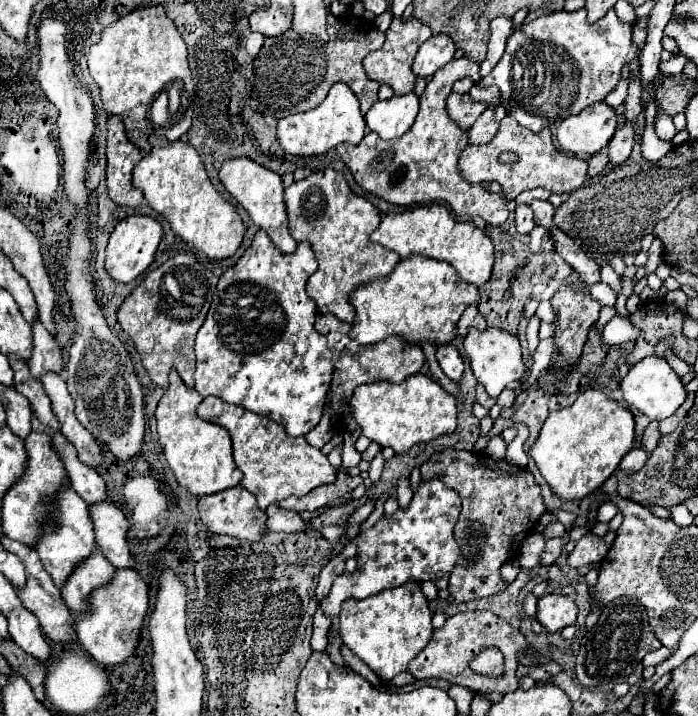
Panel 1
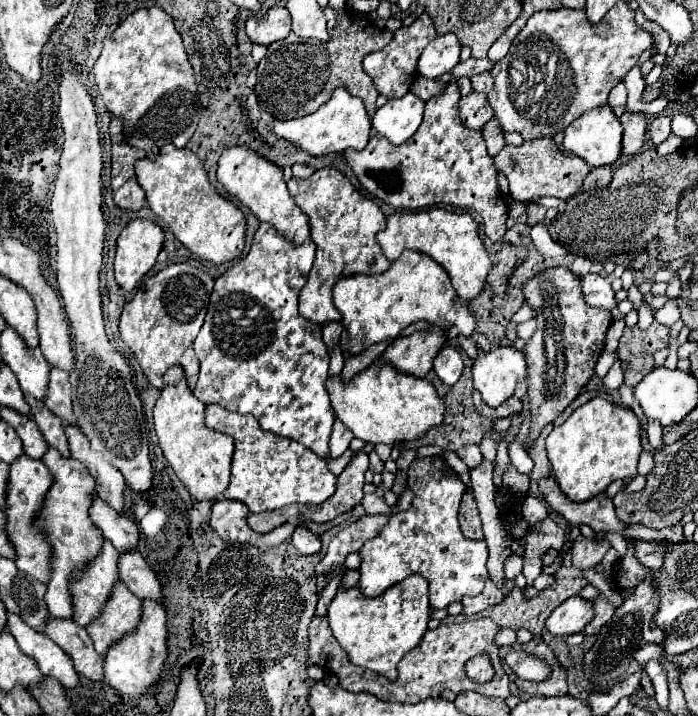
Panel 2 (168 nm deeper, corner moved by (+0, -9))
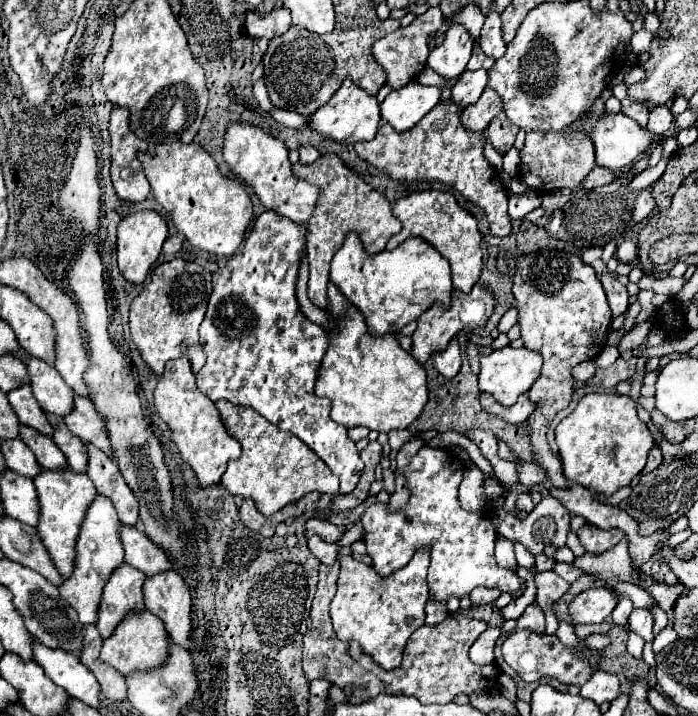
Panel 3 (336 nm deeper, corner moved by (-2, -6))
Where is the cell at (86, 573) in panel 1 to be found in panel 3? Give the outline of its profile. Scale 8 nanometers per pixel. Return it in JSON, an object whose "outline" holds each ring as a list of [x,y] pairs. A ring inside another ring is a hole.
{"outline":[[[134,609],[116,625],[114,633],[102,641],[100,659],[110,663],[122,675],[128,675],[130,671],[136,671],[136,669],[142,671],[162,663],[162,657],[166,657],[166,651],[168,651],[168,633],[164,629],[162,619],[152,615],[148,609]]]}

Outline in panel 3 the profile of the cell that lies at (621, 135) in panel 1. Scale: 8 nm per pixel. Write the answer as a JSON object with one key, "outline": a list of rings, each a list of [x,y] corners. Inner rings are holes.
{"outline":[[[624,99],[622,101],[622,113],[624,115],[628,115],[628,117],[632,117],[634,121],[638,121],[640,125],[642,125],[642,129],[646,127],[646,123],[648,123],[648,107],[644,105],[644,103],[634,103],[632,99]]]}

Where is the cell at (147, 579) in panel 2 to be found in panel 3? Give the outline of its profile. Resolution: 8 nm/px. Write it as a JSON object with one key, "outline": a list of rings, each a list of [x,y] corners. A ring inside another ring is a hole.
{"outline":[[[160,571],[156,575],[146,575],[142,591],[146,609],[164,621],[166,631],[174,643],[188,649],[190,593],[182,577],[176,571]]]}

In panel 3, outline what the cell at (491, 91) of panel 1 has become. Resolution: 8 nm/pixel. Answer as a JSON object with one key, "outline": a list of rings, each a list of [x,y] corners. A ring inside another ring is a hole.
{"outline":[[[474,49],[472,51],[472,59],[468,61],[468,69],[470,71],[478,71],[478,69],[490,69],[494,65],[494,59],[490,59],[490,57],[486,57],[480,49]]]}

